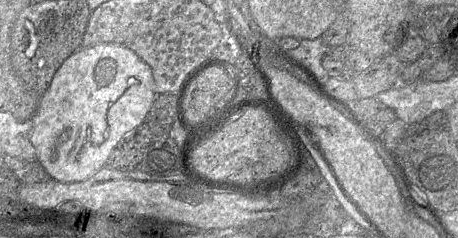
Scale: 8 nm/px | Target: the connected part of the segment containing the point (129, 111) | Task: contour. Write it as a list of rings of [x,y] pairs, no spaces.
[[[101,43],[81,47],[56,72],[48,89],[40,96],[31,118],[29,140],[36,150],[36,160],[50,178],[61,183],[85,181],[98,173],[121,139],[143,124],[156,98],[156,87],[150,66],[130,48]]]

